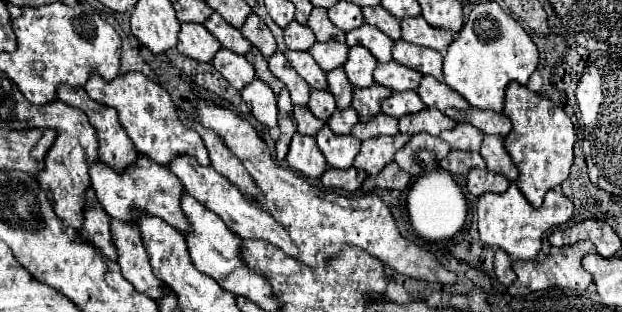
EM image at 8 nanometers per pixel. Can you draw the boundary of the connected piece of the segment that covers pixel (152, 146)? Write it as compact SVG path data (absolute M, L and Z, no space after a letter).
M129 72L129 74L117 76L111 82L105 82L99 74L93 74L91 80L83 88L99 104L105 104L105 106L111 106L117 110L119 122L125 128L129 140L133 142L137 154L143 154L161 166L167 166L175 156L189 154L189 156L197 158L197 162L201 166L209 166L207 148L203 146L201 136L179 120L177 108L175 108L171 96L159 84L151 82L147 76Z

